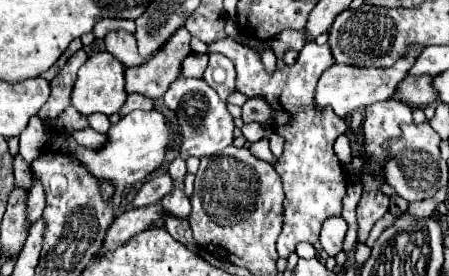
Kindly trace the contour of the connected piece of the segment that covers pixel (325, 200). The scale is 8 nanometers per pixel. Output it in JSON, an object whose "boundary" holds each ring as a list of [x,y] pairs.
{"boundary":[[[223,38],[217,42],[207,44],[209,52],[219,52],[227,56],[237,70],[237,90],[253,96],[263,96],[269,100],[269,104],[275,110],[275,124],[273,130],[285,138],[285,150],[275,166],[275,170],[281,174],[283,190],[285,190],[285,208],[297,210],[297,214],[287,212],[283,220],[283,232],[277,240],[277,254],[279,258],[287,258],[299,242],[319,242],[319,230],[321,224],[341,214],[341,200],[345,196],[345,182],[341,174],[341,162],[337,154],[333,152],[333,142],[339,134],[347,130],[347,122],[343,118],[335,118],[331,110],[315,110],[313,92],[319,76],[325,68],[333,64],[331,50],[327,44],[317,46],[315,42],[309,42],[299,52],[299,60],[293,66],[285,66],[285,70],[275,70],[273,74],[267,74],[263,70],[263,64],[259,56],[235,42],[233,38]]]}

